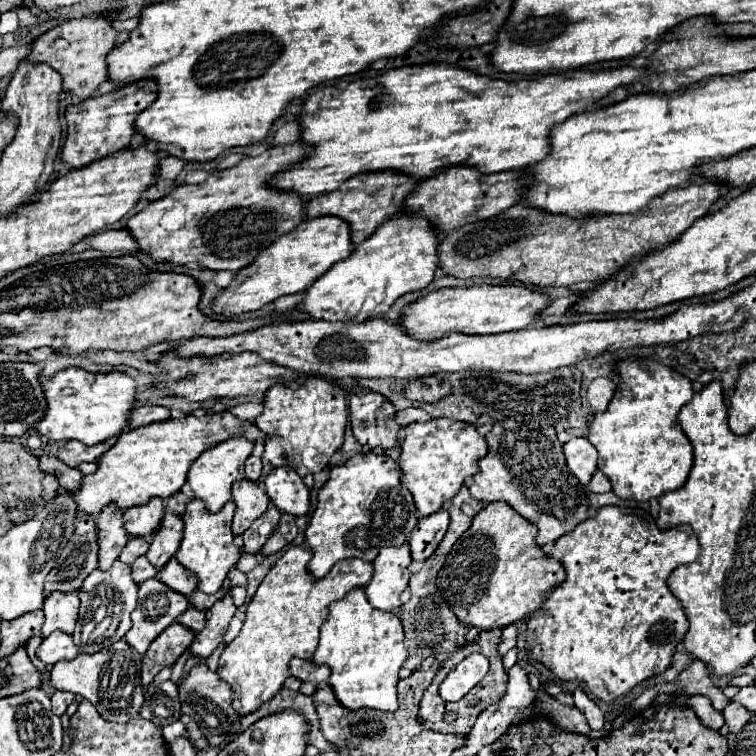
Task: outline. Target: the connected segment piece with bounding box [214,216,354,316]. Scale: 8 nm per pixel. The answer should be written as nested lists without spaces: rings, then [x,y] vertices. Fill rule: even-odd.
[[[338,216],[308,218],[304,220],[304,226],[296,226],[296,230],[278,238],[268,250],[264,250],[264,254],[258,254],[246,270],[238,272],[236,280],[214,300],[214,312],[226,316],[252,312],[280,296],[302,292],[324,276],[336,262],[348,258],[352,250],[354,244],[346,220]]]

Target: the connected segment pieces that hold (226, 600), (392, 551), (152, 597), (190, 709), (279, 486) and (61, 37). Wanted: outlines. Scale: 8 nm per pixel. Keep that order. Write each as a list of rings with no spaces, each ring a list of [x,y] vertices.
[[[228,588],[226,594],[220,600],[216,600],[216,604],[206,612],[206,624],[204,624],[202,632],[196,634],[196,638],[190,646],[190,652],[194,656],[208,658],[214,652],[214,648],[224,640],[224,632],[228,630],[228,624],[230,624],[234,612],[236,612],[236,606],[232,602],[230,588]]]
[[[404,542],[402,546],[390,546],[390,548],[382,548],[376,556],[376,560],[372,562],[374,566],[374,576],[372,582],[364,588],[368,602],[372,602],[372,606],[386,610],[386,612],[398,612],[400,608],[400,594],[402,590],[408,586],[410,580],[410,566],[412,558],[410,558],[410,548],[408,542]]]
[[[152,578],[140,584],[138,606],[132,612],[132,628],[126,632],[126,642],[144,654],[150,642],[188,608],[188,598],[174,592],[160,580]]]
[[[196,664],[190,668],[190,672],[180,680],[178,684],[178,698],[182,702],[182,714],[188,714],[194,718],[194,722],[200,726],[200,732],[212,746],[220,746],[224,740],[220,736],[232,732],[238,732],[238,720],[240,716],[232,710],[230,700],[232,700],[232,690],[228,684],[224,684],[214,672],[206,668],[206,664]]]
[[[272,468],[264,478],[266,492],[280,512],[302,516],[310,510],[310,490],[294,468]]]
[[[98,14],[96,18],[84,16],[80,20],[64,20],[62,24],[50,28],[34,40],[30,60],[50,64],[62,74],[64,90],[70,90],[78,98],[88,98],[98,90],[104,80],[108,80],[106,56],[116,48],[116,36],[118,30],[102,14]]]

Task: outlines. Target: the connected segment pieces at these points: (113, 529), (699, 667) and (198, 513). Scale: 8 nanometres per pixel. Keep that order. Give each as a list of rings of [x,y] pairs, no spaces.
[[[108,504],[94,520],[98,526],[98,566],[102,570],[108,570],[112,562],[118,558],[120,550],[128,542],[128,534],[122,526],[122,512],[116,510],[116,504]]]
[[[692,660],[674,682],[664,682],[660,686],[660,694],[674,694],[674,692],[686,692],[688,696],[708,696],[712,700],[712,706],[716,710],[722,710],[730,700],[722,694],[720,688],[716,688],[710,680],[710,674],[706,666],[700,660]]]
[[[190,500],[188,508],[182,516],[184,520],[184,532],[182,532],[182,542],[180,548],[176,552],[178,562],[196,574],[198,578],[198,590],[202,590],[204,594],[216,594],[222,588],[222,582],[228,576],[228,570],[238,562],[240,558],[240,550],[234,546],[234,536],[232,536],[232,516],[234,516],[234,502],[228,502],[220,512],[216,514],[208,514],[208,510],[204,510],[202,502]]]

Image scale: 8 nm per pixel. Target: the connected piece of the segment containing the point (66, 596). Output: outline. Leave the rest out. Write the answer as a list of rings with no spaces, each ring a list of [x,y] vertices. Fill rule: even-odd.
[[[78,590],[72,592],[52,592],[44,598],[42,606],[46,622],[42,626],[42,636],[48,636],[54,630],[72,634],[78,618]]]

